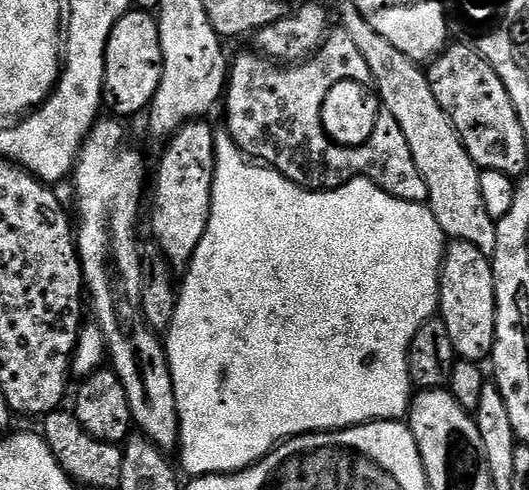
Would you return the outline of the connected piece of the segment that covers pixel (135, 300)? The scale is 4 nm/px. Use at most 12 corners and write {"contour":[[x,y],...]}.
{"contour":[[96,122],[73,172],[94,322],[153,446],[179,446],[164,344],[143,319],[143,159]]}

